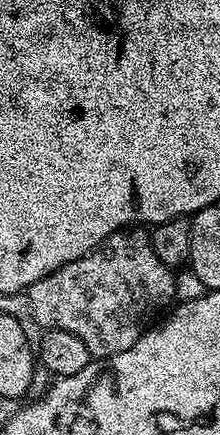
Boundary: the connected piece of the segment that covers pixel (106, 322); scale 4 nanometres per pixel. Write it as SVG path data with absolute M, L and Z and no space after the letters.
M144 229L118 230L87 256L71 264L63 264L58 270L52 270L47 276L43 276L43 280L29 287L27 293L31 312L34 313L38 324L45 330L75 332L75 336L79 336L79 340L87 344L89 353L94 359L110 358L131 348L131 344L135 344L135 340L139 340L139 336L145 333L150 323L162 313L160 310L174 301L177 292L174 271L164 266L159 256L155 256L150 235L146 231L144 234L141 230Z

